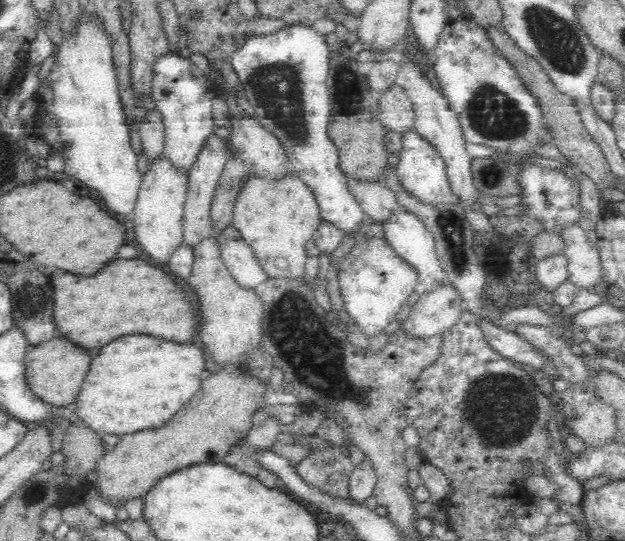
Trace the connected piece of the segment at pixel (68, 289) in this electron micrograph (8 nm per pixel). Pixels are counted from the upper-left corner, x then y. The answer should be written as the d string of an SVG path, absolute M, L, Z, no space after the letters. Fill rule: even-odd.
M113 260L95 276L75 276L71 272L55 270L51 274L51 284L55 290L55 310L53 312L59 337L67 337L83 348L101 348L111 340L125 334L149 334L175 342L191 342L197 330L197 310L191 304L187 292L175 282L171 272L167 274L161 266L145 260Z

